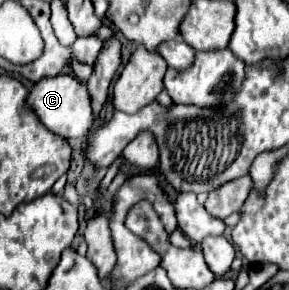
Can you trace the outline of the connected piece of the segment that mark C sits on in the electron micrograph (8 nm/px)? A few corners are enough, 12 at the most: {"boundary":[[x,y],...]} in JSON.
{"boundary":[[40,78],[26,104],[54,134],[76,140],[92,126],[86,82]]}

